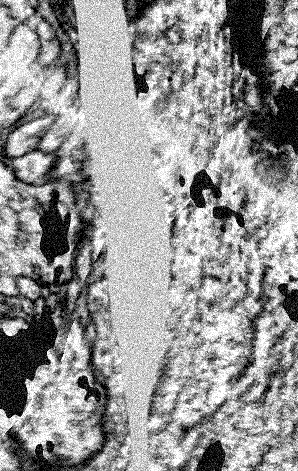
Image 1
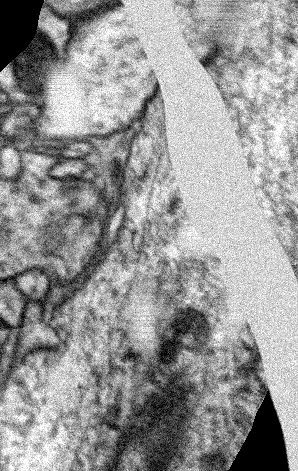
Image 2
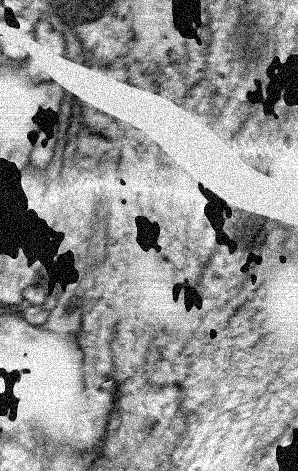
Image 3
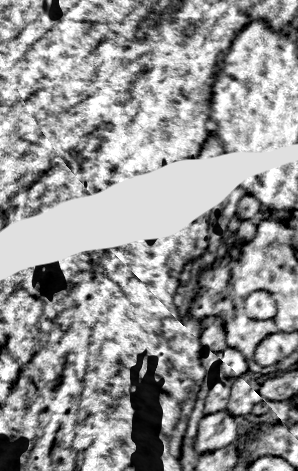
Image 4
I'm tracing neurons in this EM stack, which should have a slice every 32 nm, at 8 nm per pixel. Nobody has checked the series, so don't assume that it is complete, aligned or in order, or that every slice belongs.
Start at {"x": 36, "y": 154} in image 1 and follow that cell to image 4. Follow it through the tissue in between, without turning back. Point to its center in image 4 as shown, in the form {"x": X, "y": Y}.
{"x": 212, "y": 338}

